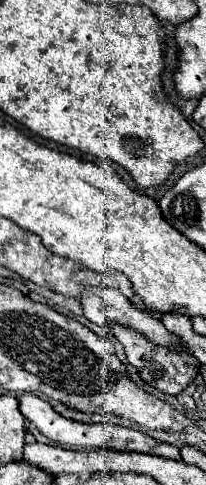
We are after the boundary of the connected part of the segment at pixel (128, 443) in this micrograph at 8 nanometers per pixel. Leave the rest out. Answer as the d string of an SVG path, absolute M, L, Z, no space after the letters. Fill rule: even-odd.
M24 393L22 397L18 397L20 403L20 411L22 415L32 421L44 435L48 435L52 441L58 441L60 445L72 445L78 449L96 449L96 447L110 447L116 451L140 451L140 453L150 453L150 455L158 455L158 457L166 457L166 459L180 459L180 449L170 445L170 443L162 443L152 439L146 433L140 433L136 429L128 429L128 427L120 427L120 425L86 425L86 423L76 423L70 419L64 419L62 415L58 415L46 401L42 401L40 397L32 395L32 393Z

